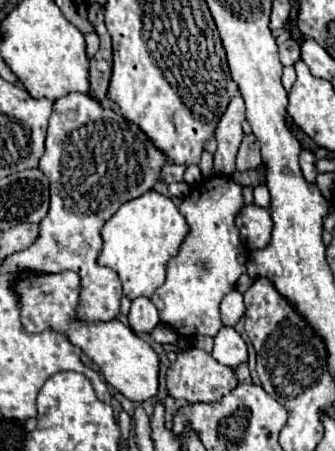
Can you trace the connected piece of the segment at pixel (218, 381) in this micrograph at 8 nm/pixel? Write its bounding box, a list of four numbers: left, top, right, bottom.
[166,348,238,404]

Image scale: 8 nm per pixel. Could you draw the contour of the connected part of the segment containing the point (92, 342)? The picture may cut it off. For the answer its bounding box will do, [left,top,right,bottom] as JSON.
[14,270,158,402]

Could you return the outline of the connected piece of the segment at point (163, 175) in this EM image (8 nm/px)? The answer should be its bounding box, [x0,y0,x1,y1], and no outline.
[160,162,184,182]

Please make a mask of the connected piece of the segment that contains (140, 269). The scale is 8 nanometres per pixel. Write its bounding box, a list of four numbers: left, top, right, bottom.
[100,190,188,300]

